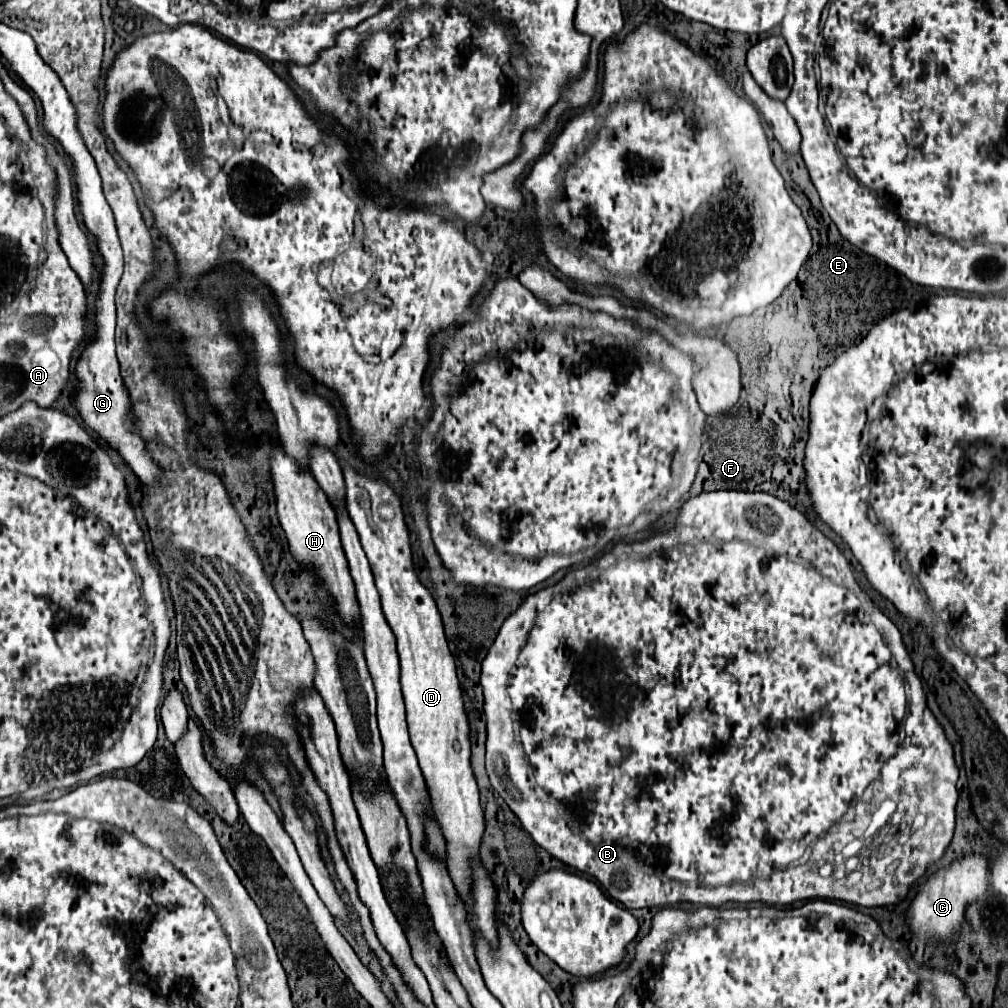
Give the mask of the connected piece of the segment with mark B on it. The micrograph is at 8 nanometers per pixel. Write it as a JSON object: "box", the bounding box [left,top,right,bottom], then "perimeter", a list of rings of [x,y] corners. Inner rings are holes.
{"box":[481,491,959,909],"perimeter":[[[713,491],[713,493],[701,493],[697,497],[691,497],[689,501],[685,501],[681,505],[673,529],[663,531],[663,533],[655,533],[655,535],[651,535],[651,537],[647,537],[643,541],[631,541],[631,543],[619,541],[609,553],[605,553],[601,559],[597,559],[597,563],[589,563],[589,565],[585,565],[581,569],[573,569],[557,585],[551,585],[547,589],[541,589],[537,593],[527,595],[525,601],[519,605],[519,609],[513,611],[505,619],[501,629],[499,629],[499,633],[497,633],[497,637],[495,637],[495,641],[493,641],[485,661],[483,661],[481,687],[483,687],[483,695],[485,695],[487,732],[485,766],[493,789],[505,799],[509,809],[519,817],[523,829],[533,837],[533,841],[539,847],[543,847],[549,855],[553,855],[555,859],[559,859],[567,867],[595,877],[601,883],[601,887],[615,901],[623,903],[627,909],[675,907],[679,903],[691,903],[695,907],[705,907],[705,905],[707,907],[721,907],[725,903],[748,904],[755,903],[755,901],[774,906],[788,906],[795,903],[795,901],[805,901],[805,899],[831,899],[831,901],[835,899],[835,901],[851,903],[851,905],[863,905],[863,907],[867,908],[877,907],[877,905],[891,905],[891,903],[899,903],[901,899],[907,897],[911,885],[915,885],[915,881],[927,871],[927,867],[931,863],[941,859],[941,855],[945,853],[945,849],[947,849],[947,845],[951,843],[951,837],[953,837],[955,805],[957,805],[959,797],[958,789],[955,787],[959,779],[959,767],[955,763],[953,747],[947,741],[943,727],[939,725],[939,721],[935,719],[931,709],[927,707],[927,697],[925,697],[925,691],[923,691],[922,681],[915,673],[915,667],[911,657],[909,657],[909,653],[907,653],[907,649],[905,649],[901,632],[860,587],[853,573],[851,573],[849,561],[839,551],[839,547],[831,539],[827,539],[819,529],[815,529],[805,519],[803,513],[793,509],[787,501],[781,501],[781,499],[777,499],[777,497],[769,495],[769,493]],[[907,707],[909,707],[909,713],[911,713],[911,721],[903,721],[905,715],[907,715]],[[511,713],[517,713],[519,715],[519,723],[525,725],[527,729],[531,729],[531,741],[527,741],[527,743],[515,743],[513,741],[513,719],[511,719]],[[919,765],[927,767],[927,771],[919,769]],[[899,801],[903,801],[903,805],[907,807],[905,811],[907,811],[909,817],[909,811],[916,811],[916,816],[911,821],[907,821],[905,811],[897,809]],[[895,812],[904,813],[900,824],[888,824]],[[915,818],[919,818],[921,823],[914,827]],[[884,826],[897,826],[897,832],[894,834],[896,835],[895,839],[892,839],[892,842],[885,844],[885,846],[881,845],[875,853],[872,853],[869,857],[870,865],[867,865],[866,868],[857,869],[849,874],[845,872],[844,864],[846,860],[859,855],[861,848],[864,846],[864,841],[862,842],[861,840],[867,840],[867,831],[879,830]]]}

